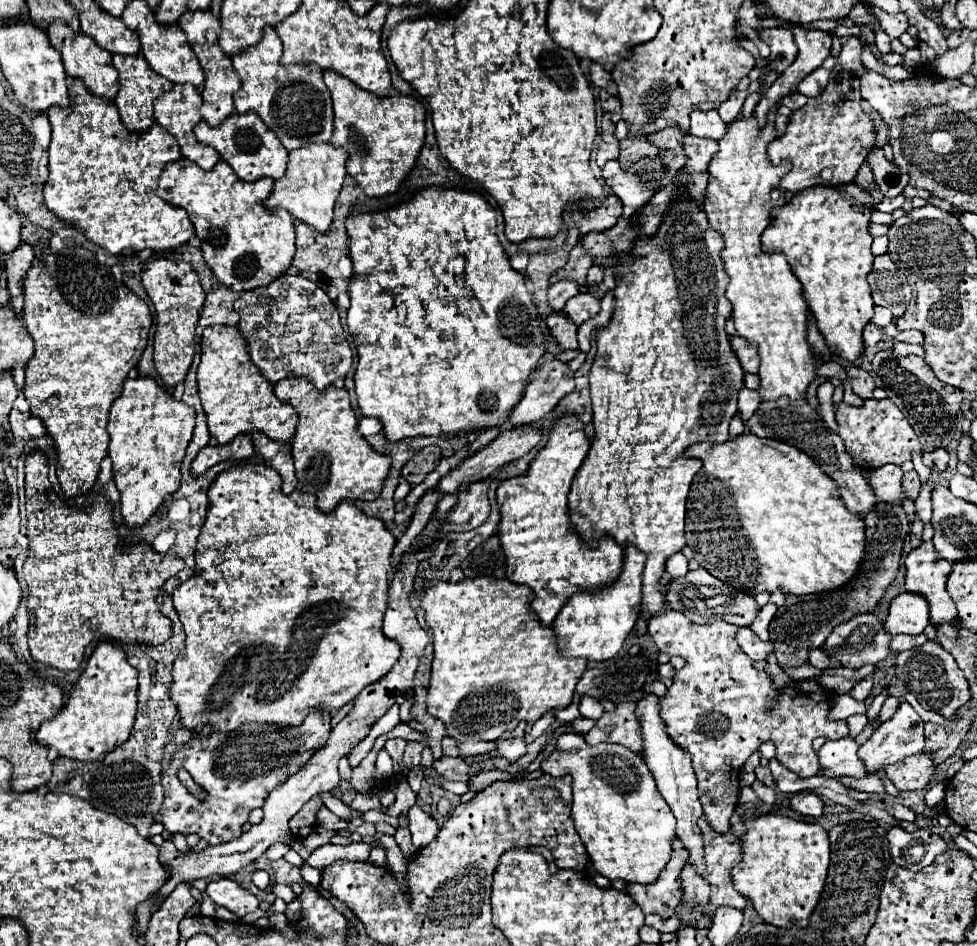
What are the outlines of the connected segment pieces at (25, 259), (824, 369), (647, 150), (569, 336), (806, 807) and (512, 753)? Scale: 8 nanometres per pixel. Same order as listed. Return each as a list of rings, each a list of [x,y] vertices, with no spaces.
[[[25,241],[13,253],[9,253],[9,259],[7,259],[11,305],[17,315],[21,315],[23,311],[23,281],[25,281],[27,269],[33,265],[33,259],[35,259],[33,247]]]
[[[829,361],[829,363],[823,363],[821,367],[817,367],[817,375],[821,375],[821,377],[839,377],[839,379],[847,379],[845,369],[843,369],[839,363],[835,363],[835,361]]]
[[[627,137],[619,141],[619,163],[621,167],[631,167],[641,157],[657,157],[657,147],[653,147],[647,137]]]
[[[551,313],[545,323],[561,351],[577,349],[577,327],[571,323],[571,319],[567,319],[563,313]]]
[[[809,791],[795,793],[789,799],[789,807],[807,817],[821,817],[821,813],[823,813],[823,801],[815,793],[809,793]]]
[[[519,723],[517,729],[503,733],[503,737],[497,741],[497,751],[501,753],[501,757],[505,757],[509,761],[517,761],[519,757],[523,757],[527,753],[527,745],[523,741],[525,725],[527,723]]]

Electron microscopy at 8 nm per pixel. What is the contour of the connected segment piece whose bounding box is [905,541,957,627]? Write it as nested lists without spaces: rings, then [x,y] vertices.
[[[923,541],[917,549],[913,549],[907,559],[905,559],[905,567],[907,567],[907,581],[905,581],[905,589],[909,593],[917,593],[921,597],[927,599],[929,603],[929,621],[931,625],[939,627],[943,623],[949,623],[949,621],[955,621],[957,619],[957,609],[955,609],[955,603],[953,599],[949,597],[947,589],[945,589],[945,583],[947,583],[947,577],[949,577],[949,571],[953,569],[953,565],[945,559],[941,559],[941,555],[937,555],[935,547],[933,547],[933,541]]]

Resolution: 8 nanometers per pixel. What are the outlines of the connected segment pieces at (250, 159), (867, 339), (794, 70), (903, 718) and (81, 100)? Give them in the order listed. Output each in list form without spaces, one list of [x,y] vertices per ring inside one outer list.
[[[251,111],[241,115],[241,113],[231,113],[221,125],[209,127],[205,121],[201,121],[195,127],[195,135],[203,145],[211,145],[217,149],[223,161],[227,161],[233,171],[243,179],[243,181],[257,181],[261,177],[271,177],[271,179],[281,179],[287,169],[287,149],[281,145],[277,135],[265,127],[259,115],[253,115]]]
[[[869,323],[869,325],[865,327],[865,331],[863,331],[863,343],[865,343],[865,347],[877,345],[879,341],[881,341],[881,331],[879,331],[873,323]]]
[[[793,27],[793,33],[795,33],[795,43],[799,47],[799,55],[795,63],[785,73],[781,73],[781,77],[769,87],[767,95],[757,103],[755,117],[761,125],[765,125],[767,113],[781,99],[781,95],[795,91],[797,83],[805,79],[813,69],[817,69],[829,57],[829,49],[831,49],[829,31],[805,31],[803,27]]]
[[[901,703],[901,707],[897,709],[897,713],[893,715],[893,719],[885,721],[883,725],[879,725],[879,729],[871,735],[871,739],[859,747],[857,755],[859,759],[863,759],[865,767],[867,767],[867,775],[877,773],[881,767],[887,767],[891,763],[903,761],[905,757],[911,757],[915,753],[921,753],[925,745],[925,737],[923,737],[923,719],[917,717],[915,709],[909,703]]]
[[[81,79],[71,81],[69,99],[69,107],[47,111],[53,139],[49,145],[49,179],[43,187],[45,205],[113,255],[121,255],[125,249],[159,251],[187,243],[195,233],[187,211],[169,205],[155,191],[165,165],[181,157],[177,139],[159,123],[147,131],[129,131],[123,127],[115,103],[93,97]]]

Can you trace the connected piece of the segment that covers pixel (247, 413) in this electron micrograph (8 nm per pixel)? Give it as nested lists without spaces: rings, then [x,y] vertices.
[[[211,325],[203,331],[201,363],[197,369],[197,383],[211,435],[225,445],[235,435],[247,431],[261,431],[275,441],[291,441],[297,429],[297,411],[293,405],[275,397],[273,385],[253,365],[247,351],[247,341],[237,325]]]

